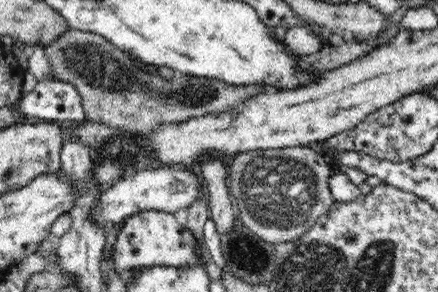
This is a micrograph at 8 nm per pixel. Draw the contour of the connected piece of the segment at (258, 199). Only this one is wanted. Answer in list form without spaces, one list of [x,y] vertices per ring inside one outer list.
[[[319,147],[242,152],[227,161],[227,169],[227,186],[238,204],[243,224],[275,246],[305,234],[335,202],[329,178],[336,170]]]

